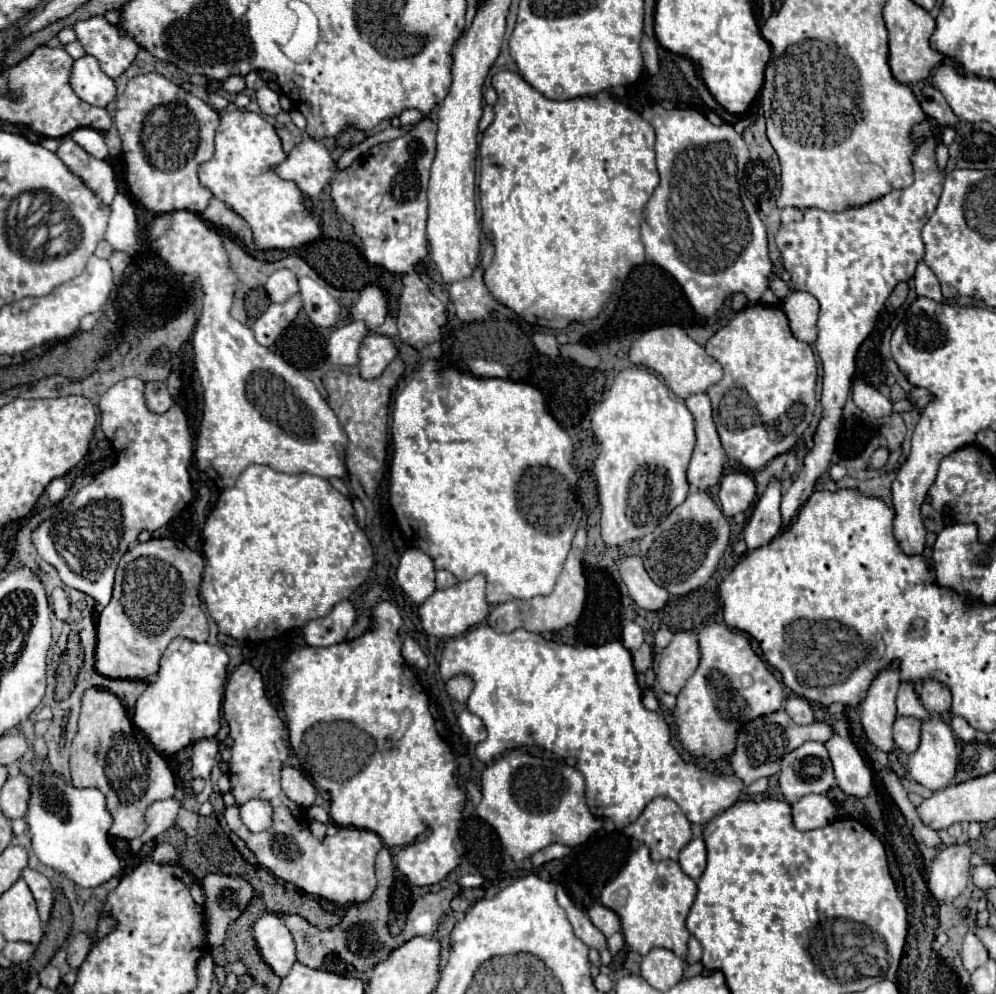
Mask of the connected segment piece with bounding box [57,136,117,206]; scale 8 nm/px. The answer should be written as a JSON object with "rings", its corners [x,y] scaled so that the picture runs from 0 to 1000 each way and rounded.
{"rings":[[[69,137],[61,139],[57,157],[69,167],[73,175],[77,175],[101,199],[105,207],[113,203],[113,197],[117,195],[117,185],[114,171],[107,165],[107,161],[91,159],[91,155],[87,155]]]}

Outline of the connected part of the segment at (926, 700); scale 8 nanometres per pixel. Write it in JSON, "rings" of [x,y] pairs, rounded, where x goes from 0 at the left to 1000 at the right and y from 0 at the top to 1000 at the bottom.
{"rings":[[[941,684],[927,686],[923,692],[923,702],[925,702],[929,714],[935,718],[949,718],[955,712],[955,696],[949,688],[945,688]]]}

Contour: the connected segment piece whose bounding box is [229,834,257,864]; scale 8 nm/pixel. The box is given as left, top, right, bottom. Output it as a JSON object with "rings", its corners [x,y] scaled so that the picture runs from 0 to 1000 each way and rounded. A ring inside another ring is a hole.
{"rings":[[[230,839],[230,841],[232,841],[232,847],[238,851],[240,859],[242,859],[242,861],[244,861],[244,863],[246,863],[250,869],[258,869],[258,863],[256,863],[256,861],[254,861],[254,857],[252,857],[252,855],[246,851],[246,847],[244,847],[242,843],[238,843],[236,839]]]}

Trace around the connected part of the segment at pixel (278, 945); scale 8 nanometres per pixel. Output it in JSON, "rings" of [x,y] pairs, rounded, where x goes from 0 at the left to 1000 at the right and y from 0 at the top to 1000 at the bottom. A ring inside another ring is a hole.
{"rings":[[[264,920],[256,928],[254,940],[264,966],[274,974],[278,982],[286,984],[298,968],[298,956],[296,946],[292,944],[292,938],[284,926],[278,920]]]}

